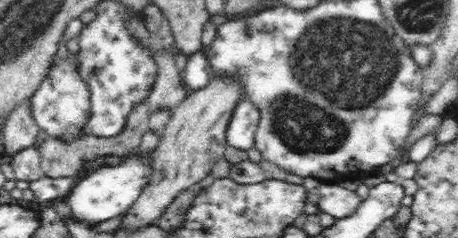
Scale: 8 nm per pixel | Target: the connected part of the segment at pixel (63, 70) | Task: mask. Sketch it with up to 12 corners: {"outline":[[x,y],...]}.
{"outline":[[59,62],[30,98],[48,135],[72,139],[90,108],[88,86]]}

